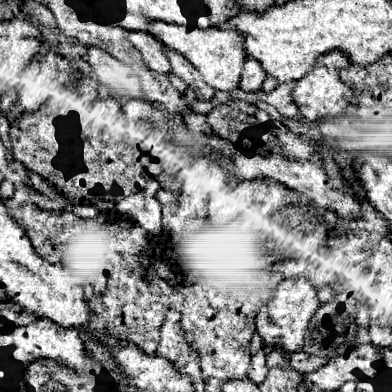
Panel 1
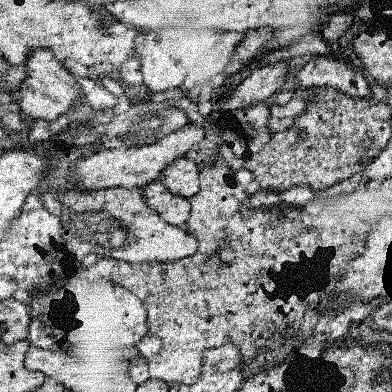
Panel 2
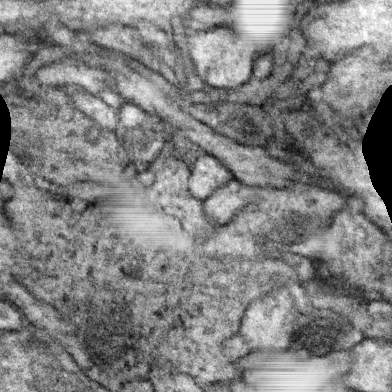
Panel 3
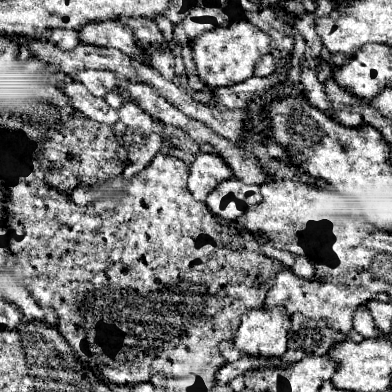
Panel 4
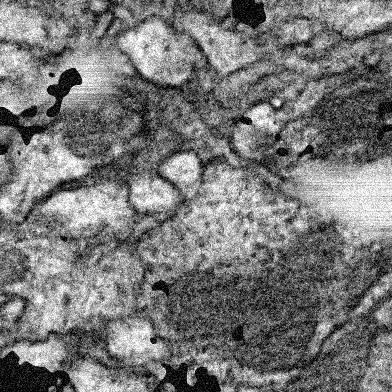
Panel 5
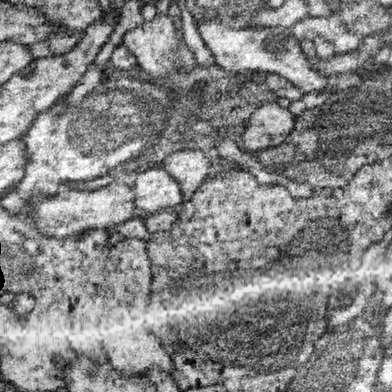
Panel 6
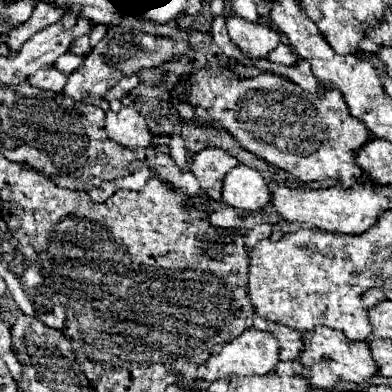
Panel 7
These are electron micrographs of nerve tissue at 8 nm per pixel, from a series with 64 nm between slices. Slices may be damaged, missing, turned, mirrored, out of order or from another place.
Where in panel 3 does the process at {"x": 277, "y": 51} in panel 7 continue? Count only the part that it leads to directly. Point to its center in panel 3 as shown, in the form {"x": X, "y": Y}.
{"x": 262, "y": 69}

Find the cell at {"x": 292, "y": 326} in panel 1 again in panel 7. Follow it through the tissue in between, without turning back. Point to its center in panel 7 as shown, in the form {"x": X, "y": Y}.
{"x": 255, "y": 352}

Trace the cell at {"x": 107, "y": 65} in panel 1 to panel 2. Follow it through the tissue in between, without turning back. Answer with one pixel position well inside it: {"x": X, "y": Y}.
{"x": 264, "y": 82}

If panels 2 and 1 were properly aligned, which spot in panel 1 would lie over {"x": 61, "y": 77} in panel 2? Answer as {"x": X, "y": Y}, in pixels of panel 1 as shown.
{"x": 325, "y": 74}

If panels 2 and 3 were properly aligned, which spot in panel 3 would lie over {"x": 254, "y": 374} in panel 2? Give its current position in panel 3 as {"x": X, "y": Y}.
{"x": 137, "y": 374}

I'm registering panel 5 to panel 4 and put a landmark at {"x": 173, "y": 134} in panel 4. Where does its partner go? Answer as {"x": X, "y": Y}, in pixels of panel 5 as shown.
{"x": 218, "y": 134}

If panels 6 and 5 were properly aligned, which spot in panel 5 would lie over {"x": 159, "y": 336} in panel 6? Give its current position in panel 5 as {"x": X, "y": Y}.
{"x": 167, "y": 338}

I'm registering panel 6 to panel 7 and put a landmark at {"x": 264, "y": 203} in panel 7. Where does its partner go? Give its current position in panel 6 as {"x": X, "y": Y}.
{"x": 134, "y": 203}

